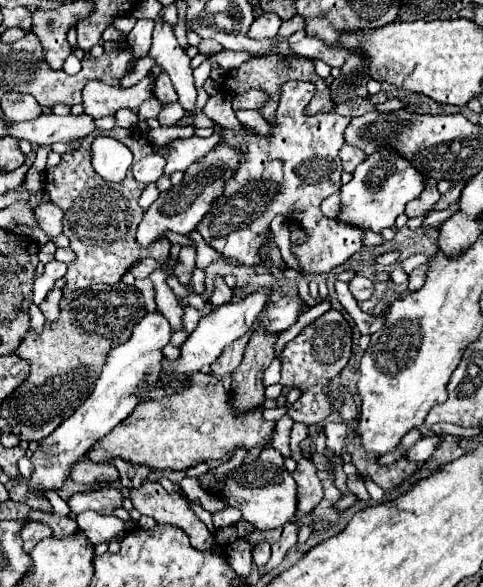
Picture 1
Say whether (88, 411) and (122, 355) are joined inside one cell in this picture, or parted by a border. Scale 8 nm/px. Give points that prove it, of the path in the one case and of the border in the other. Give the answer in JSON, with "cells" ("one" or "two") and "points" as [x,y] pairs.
{"cells":"one","points":[[112,389]]}

